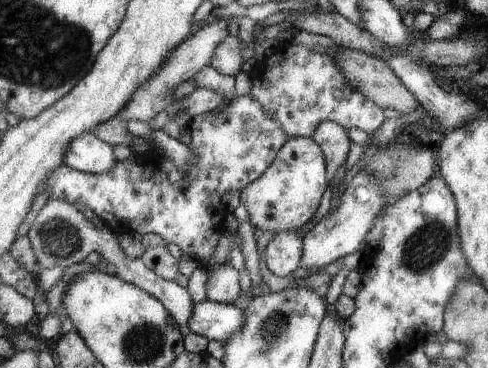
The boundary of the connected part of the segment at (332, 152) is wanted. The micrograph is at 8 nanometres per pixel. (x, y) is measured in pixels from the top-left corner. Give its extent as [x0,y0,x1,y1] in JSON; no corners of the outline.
[312,121,352,178]

